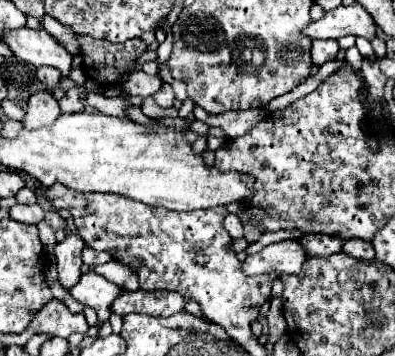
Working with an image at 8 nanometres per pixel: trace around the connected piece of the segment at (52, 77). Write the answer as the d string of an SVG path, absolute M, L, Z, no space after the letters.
M39 67L39 69L37 69L37 77L39 77L39 81L41 81L49 91L53 91L53 89L57 87L57 83L63 79L63 77L59 75L59 71L55 71L53 67Z

